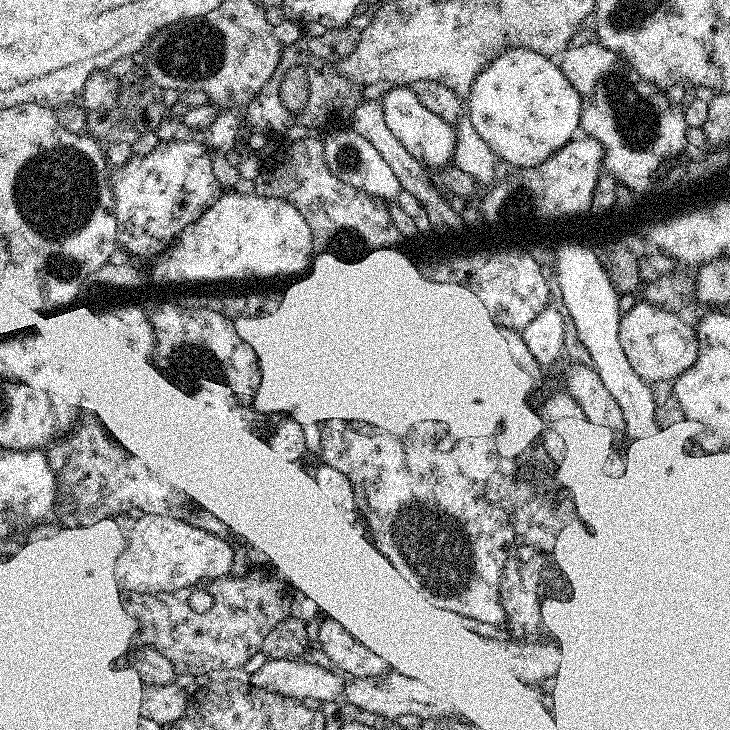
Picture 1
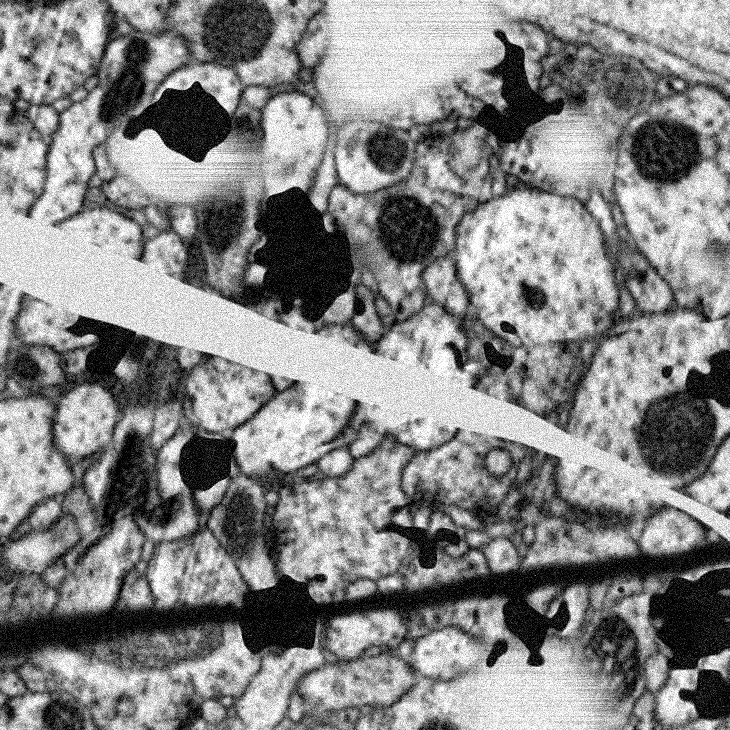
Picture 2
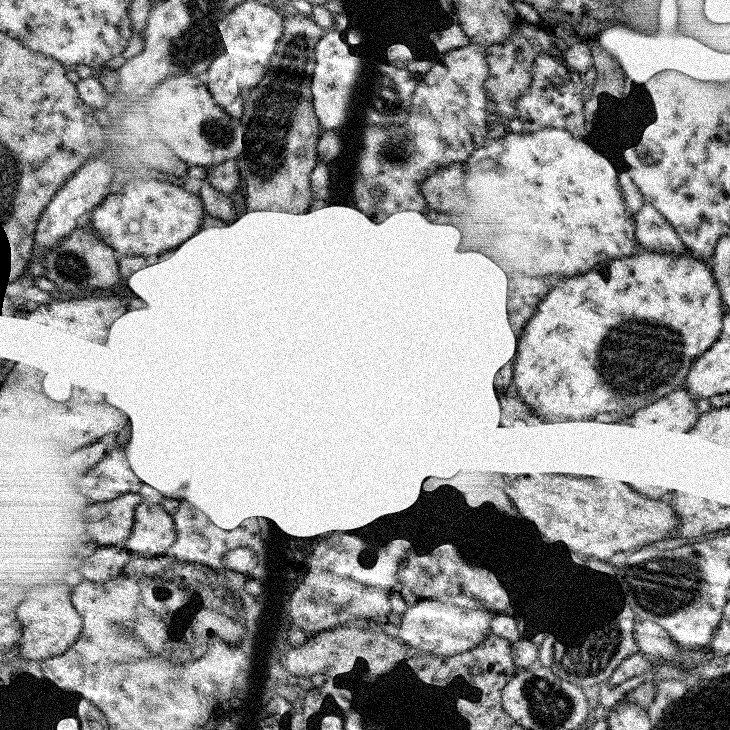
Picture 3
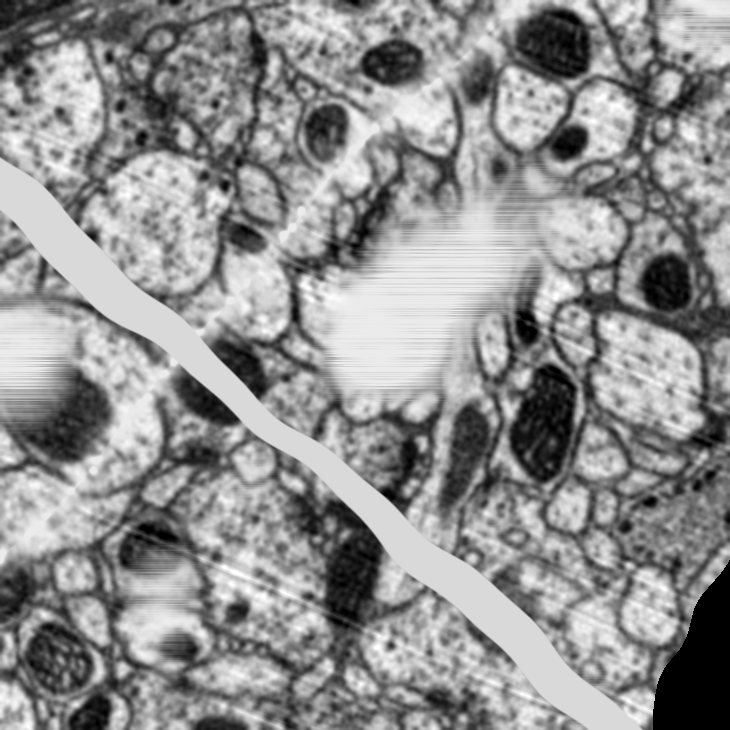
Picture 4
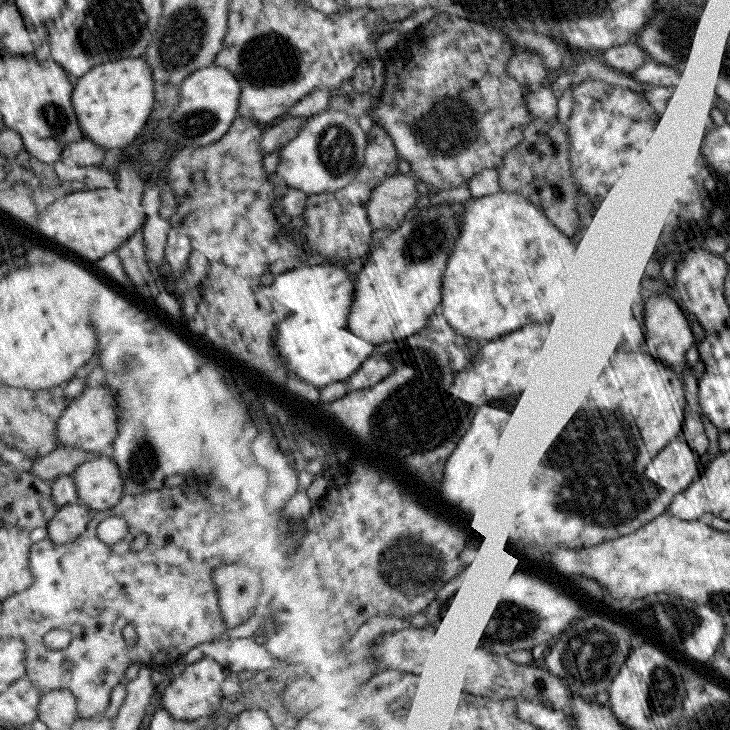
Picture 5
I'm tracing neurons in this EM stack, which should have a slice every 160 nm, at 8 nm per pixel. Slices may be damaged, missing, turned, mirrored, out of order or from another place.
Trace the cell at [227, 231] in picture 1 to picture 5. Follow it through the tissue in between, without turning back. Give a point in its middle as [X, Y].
[511, 266]

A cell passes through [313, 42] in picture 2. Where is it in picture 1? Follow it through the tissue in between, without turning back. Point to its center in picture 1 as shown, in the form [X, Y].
[436, 99]

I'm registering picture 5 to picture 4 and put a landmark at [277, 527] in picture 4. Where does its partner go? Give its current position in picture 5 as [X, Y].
[380, 486]

